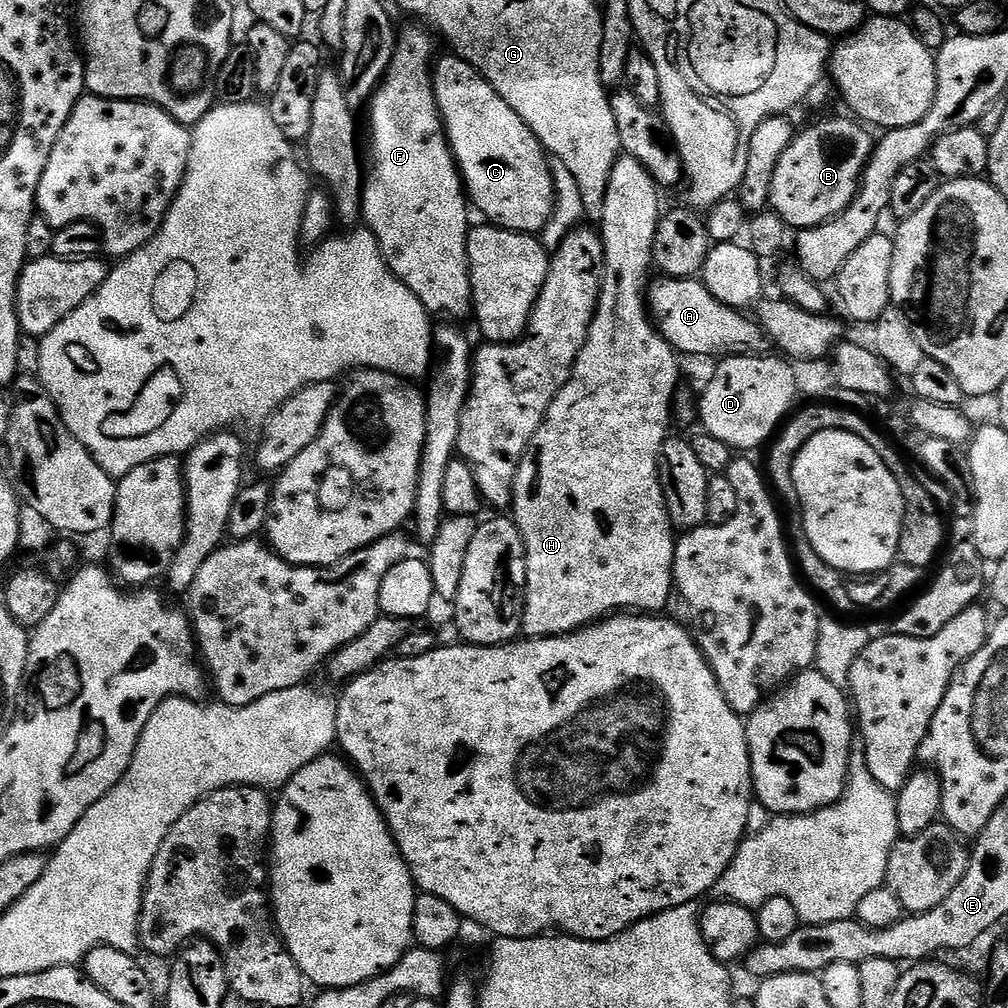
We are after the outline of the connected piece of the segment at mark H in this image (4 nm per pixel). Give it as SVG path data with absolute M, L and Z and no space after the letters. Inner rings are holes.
M621 155L617 160L614 170L610 176L610 186L606 192L606 202L604 203L604 209L602 210L602 218L598 221L598 231L601 237L604 239L604 279L600 282L600 297L598 298L598 306L596 307L596 313L592 319L592 325L588 327L588 340L582 346L582 350L578 354L578 358L574 362L572 367L572 373L570 378L566 382L566 386L562 386L562 390L554 398L554 402L550 406L550 410L546 414L546 418L542 422L540 429L534 434L534 438L528 444L528 448L524 451L524 455L520 458L520 465L516 471L516 480L512 483L512 503L510 505L511 515L516 521L516 526L519 528L522 538L524 539L524 549L526 550L526 582L528 585L524 588L524 599L526 601L524 606L524 619L522 621L522 632L525 637L528 638L543 638L545 636L567 636L569 632L577 632L579 628L586 628L590 624L597 623L613 614L620 614L627 610L632 614L660 614L663 613L664 607L667 605L667 598L670 596L670 592L674 589L674 577L672 575L672 563L676 557L676 542L677 537L674 535L674 529L672 527L672 520L668 517L668 507L664 501L664 487L660 484L660 451L664 445L664 441L669 439L670 432L668 432L668 423L672 420L672 412L674 416L674 404L672 408L672 399L676 396L676 383L680 380L680 364L678 359L678 353L671 344L668 343L665 336L661 336L649 311L648 311L648 289L650 287L650 279L648 280L648 271L653 271L653 257L652 251L654 250L655 235L658 232L659 222L661 220L662 208L660 208L660 195L662 195L662 189L657 184L656 179L649 174L646 170L646 166L642 166L642 162L638 162L638 158L633 156Z

